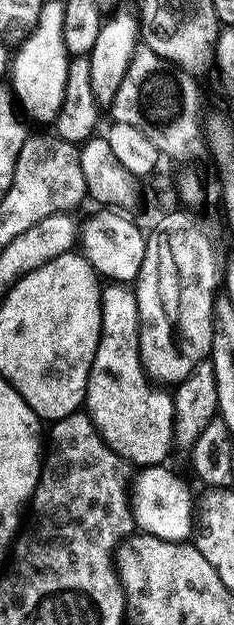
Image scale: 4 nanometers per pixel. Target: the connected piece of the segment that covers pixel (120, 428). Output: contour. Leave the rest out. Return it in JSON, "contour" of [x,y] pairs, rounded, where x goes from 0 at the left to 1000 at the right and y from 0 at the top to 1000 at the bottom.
{"contour":[[[534,454],[453,456],[432,474],[432,542],[389,582],[355,650],[397,683],[504,734],[538,733],[585,749],[692,744],[739,714],[739,632],[658,621],[603,586],[598,530],[581,469]]]}

